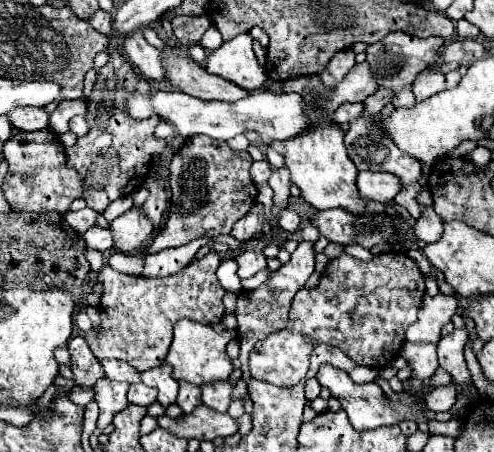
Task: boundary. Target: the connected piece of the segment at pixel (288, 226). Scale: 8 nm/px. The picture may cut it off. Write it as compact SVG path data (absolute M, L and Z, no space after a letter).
M284 209L284 213L280 213L280 227L284 231L290 231L294 233L298 227L300 227L300 217L294 209Z

